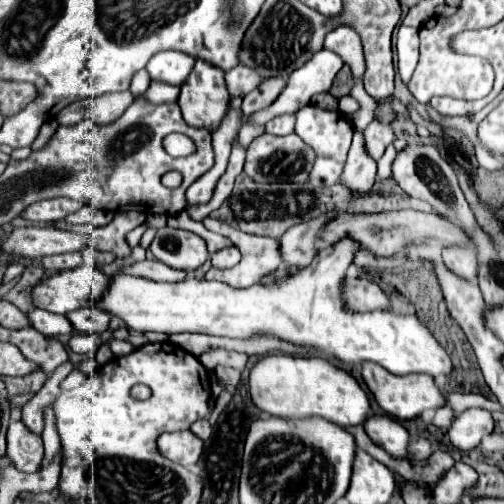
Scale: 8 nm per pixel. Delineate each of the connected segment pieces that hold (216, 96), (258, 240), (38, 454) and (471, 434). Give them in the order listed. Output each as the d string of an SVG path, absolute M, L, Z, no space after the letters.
M197 60L191 76L181 85L180 90L177 103L185 122L193 128L205 128L209 132L215 132L231 108L231 96L225 86L223 72L203 60Z
M209 216L203 218L203 222L205 226L215 226L217 234L223 234L227 238L241 238L241 254L243 254L243 260L235 268L229 268L229 270L211 268L205 274L205 280L219 280L233 288L247 288L251 284L257 284L261 276L275 272L283 264L277 238L245 234Z
M21 420L11 422L7 432L7 456L17 470L27 474L39 472L43 462L41 436L29 432Z
M469 408L453 420L449 428L449 440L457 450L467 452L475 448L483 436L491 434L493 428L495 428L495 420L489 410Z

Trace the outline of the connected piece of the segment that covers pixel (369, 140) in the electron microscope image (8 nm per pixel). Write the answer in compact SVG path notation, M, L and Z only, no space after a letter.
M373 120L365 128L363 136L365 136L365 148L373 160L379 160L381 154L385 152L385 148L395 140L391 126L383 126L379 120Z

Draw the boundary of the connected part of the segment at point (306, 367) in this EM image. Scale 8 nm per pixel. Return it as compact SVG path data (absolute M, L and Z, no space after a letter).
M267 354L251 370L249 392L259 410L283 418L321 416L339 426L363 424L371 412L369 398L359 382L345 370L319 356Z

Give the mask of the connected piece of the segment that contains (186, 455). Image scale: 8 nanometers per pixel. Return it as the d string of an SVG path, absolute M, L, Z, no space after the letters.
M181 430L181 432L165 432L157 440L159 452L181 464L181 466L193 466L201 458L203 452L203 442L191 432L191 430Z

